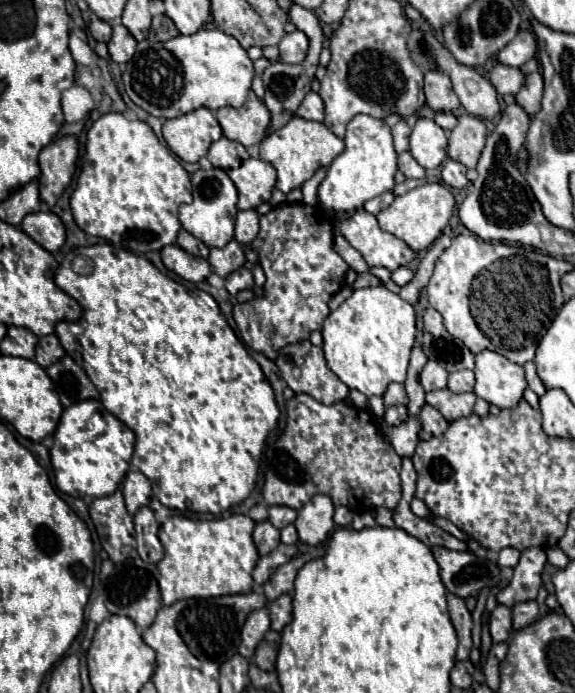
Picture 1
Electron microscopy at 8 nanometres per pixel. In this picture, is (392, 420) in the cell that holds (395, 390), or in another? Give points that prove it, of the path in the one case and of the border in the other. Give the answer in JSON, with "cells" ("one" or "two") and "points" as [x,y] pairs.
{"cells":"two","points":[[386,408],[390,408],[391,406],[406,405]]}

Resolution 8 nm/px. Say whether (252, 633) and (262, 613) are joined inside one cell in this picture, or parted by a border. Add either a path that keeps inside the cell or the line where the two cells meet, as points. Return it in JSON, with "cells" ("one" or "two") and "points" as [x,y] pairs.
{"cells":"one","points":[[261,624]]}

